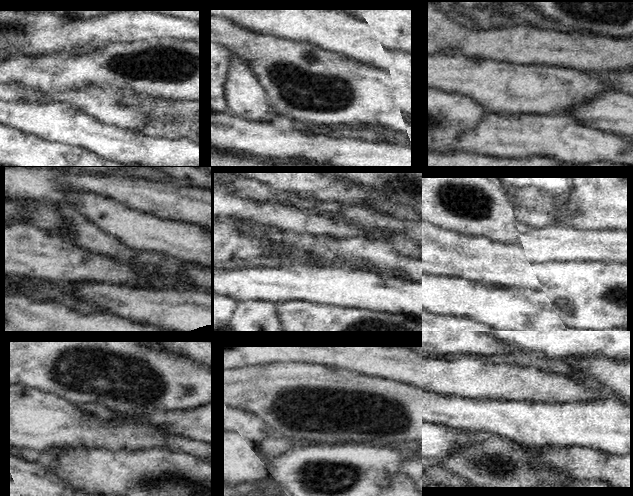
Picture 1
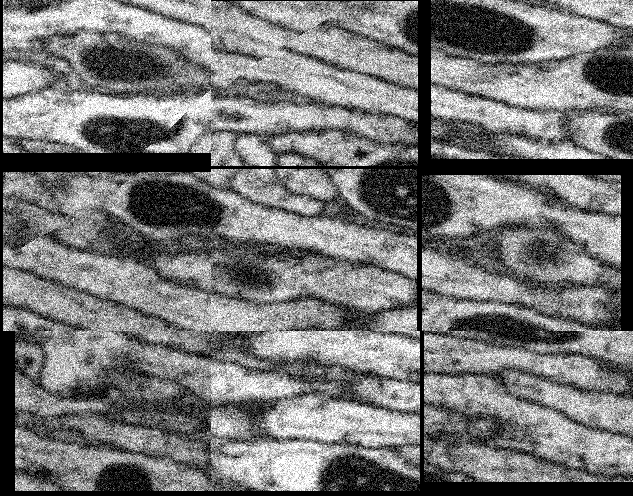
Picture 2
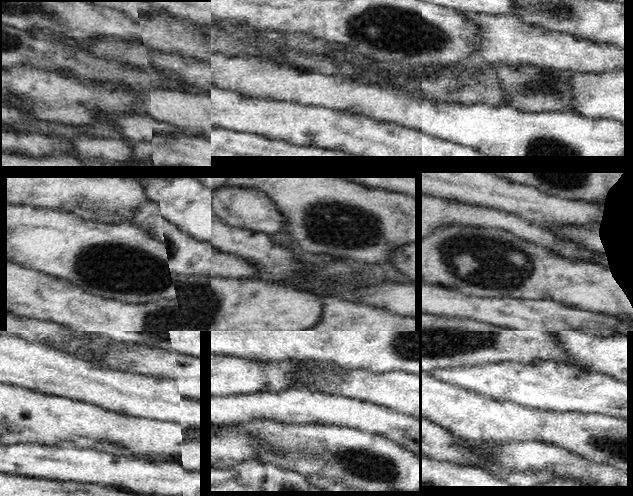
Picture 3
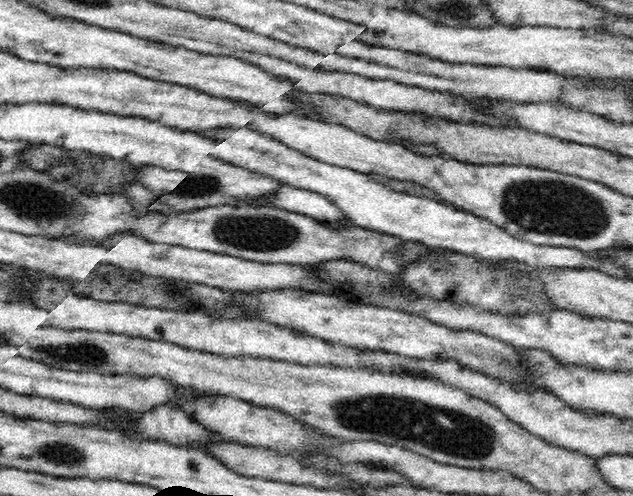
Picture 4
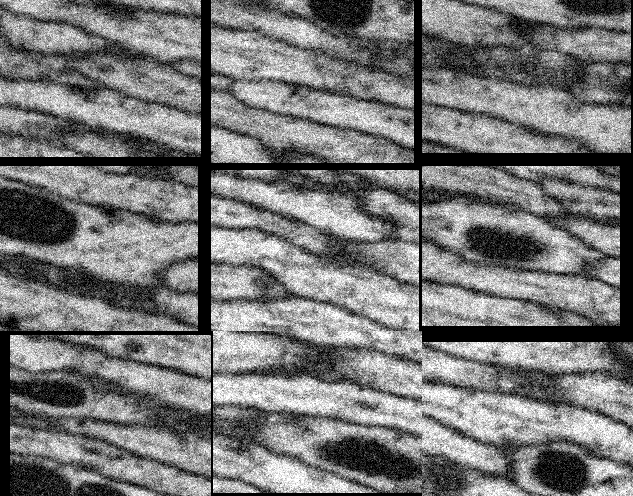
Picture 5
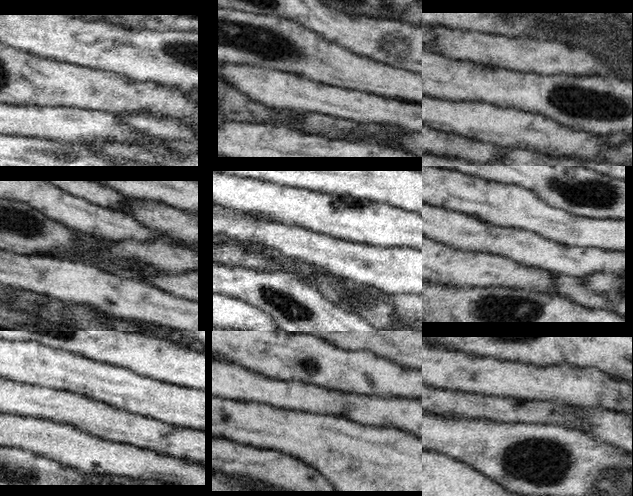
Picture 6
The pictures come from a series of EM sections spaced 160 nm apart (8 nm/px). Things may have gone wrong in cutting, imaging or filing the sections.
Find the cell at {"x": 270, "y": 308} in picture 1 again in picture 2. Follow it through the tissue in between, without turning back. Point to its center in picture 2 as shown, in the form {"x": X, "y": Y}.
{"x": 302, "y": 177}

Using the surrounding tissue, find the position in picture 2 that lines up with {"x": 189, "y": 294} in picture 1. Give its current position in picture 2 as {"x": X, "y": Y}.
{"x": 630, "y": 475}

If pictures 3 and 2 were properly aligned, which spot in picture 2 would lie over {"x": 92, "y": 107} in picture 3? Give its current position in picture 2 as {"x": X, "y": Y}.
{"x": 141, "y": 55}

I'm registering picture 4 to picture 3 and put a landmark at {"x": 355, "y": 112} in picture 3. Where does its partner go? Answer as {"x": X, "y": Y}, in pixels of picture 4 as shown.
{"x": 426, "y": 84}

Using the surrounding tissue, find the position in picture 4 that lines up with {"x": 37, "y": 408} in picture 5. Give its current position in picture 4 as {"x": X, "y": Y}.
{"x": 62, "y": 371}

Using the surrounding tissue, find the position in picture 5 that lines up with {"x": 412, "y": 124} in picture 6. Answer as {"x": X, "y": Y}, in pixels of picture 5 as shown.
{"x": 398, "y": 135}

